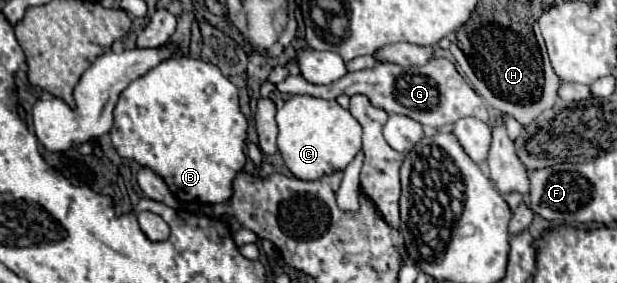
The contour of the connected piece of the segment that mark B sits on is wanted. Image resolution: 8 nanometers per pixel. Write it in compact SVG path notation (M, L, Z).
M172 58L130 82L120 94L114 108L110 138L120 156L134 160L140 166L154 168L178 200L218 204L232 196L232 180L246 164L246 128L248 122L238 106L238 90L228 78L222 76L218 66L198 58Z

